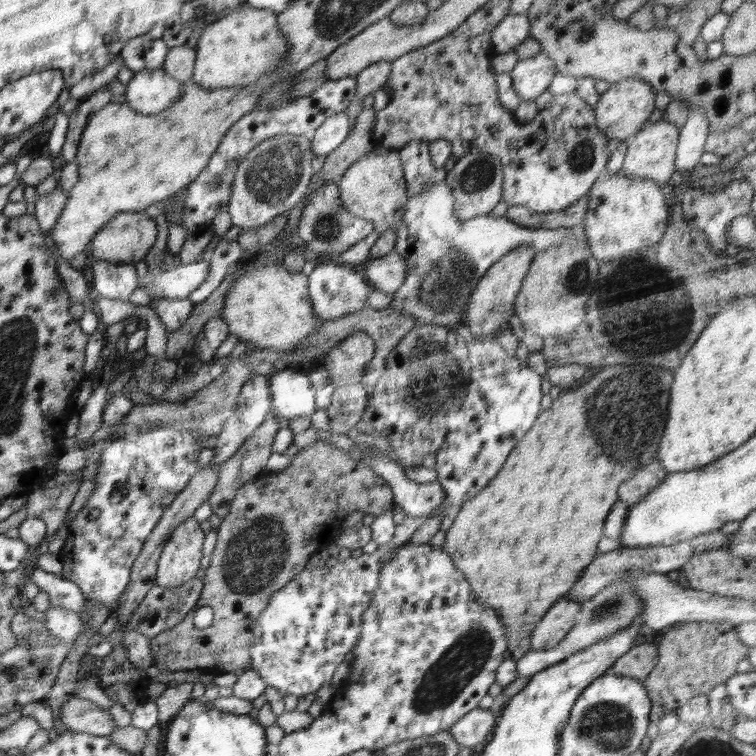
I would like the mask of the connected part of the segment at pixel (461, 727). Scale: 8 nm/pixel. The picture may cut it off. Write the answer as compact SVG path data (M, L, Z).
M478 707L464 714L448 731L452 733L452 737L458 742L460 748L468 749L470 746L480 744L492 732L498 715L490 709Z

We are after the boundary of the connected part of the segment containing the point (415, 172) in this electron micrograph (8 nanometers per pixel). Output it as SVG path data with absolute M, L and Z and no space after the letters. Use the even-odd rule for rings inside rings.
M422 140L408 142L399 151L399 157L406 179L406 188L408 194L412 196L416 196L424 186L430 188L446 178L446 169L432 166L428 142Z

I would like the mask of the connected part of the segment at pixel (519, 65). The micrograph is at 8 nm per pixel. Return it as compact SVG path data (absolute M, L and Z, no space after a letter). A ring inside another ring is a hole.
M544 52L519 60L509 72L514 90L524 100L535 100L550 86L556 68L554 61Z

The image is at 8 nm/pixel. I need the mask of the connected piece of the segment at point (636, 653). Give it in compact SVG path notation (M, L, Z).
M644 642L632 647L610 667L614 675L622 675L638 680L645 679L658 664L657 646Z

